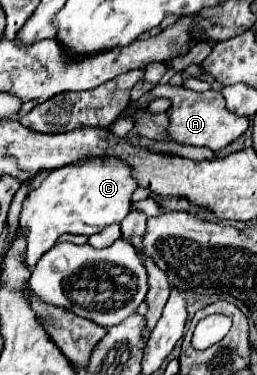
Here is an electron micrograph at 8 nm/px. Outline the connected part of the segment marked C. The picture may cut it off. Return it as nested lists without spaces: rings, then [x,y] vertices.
[[[86,157],[78,163],[50,171],[44,181],[26,197],[20,213],[20,225],[28,227],[26,263],[32,269],[36,261],[56,243],[62,233],[92,235],[112,223],[120,223],[130,211],[132,195],[138,189],[134,169],[118,157]]]

